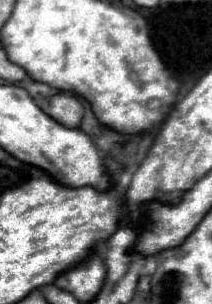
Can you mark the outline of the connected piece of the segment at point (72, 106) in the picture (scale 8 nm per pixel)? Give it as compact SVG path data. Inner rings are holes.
M57 93L53 97L41 99L39 103L47 115L53 115L53 119L65 123L65 127L79 127L83 119L81 99L77 99L71 93Z

